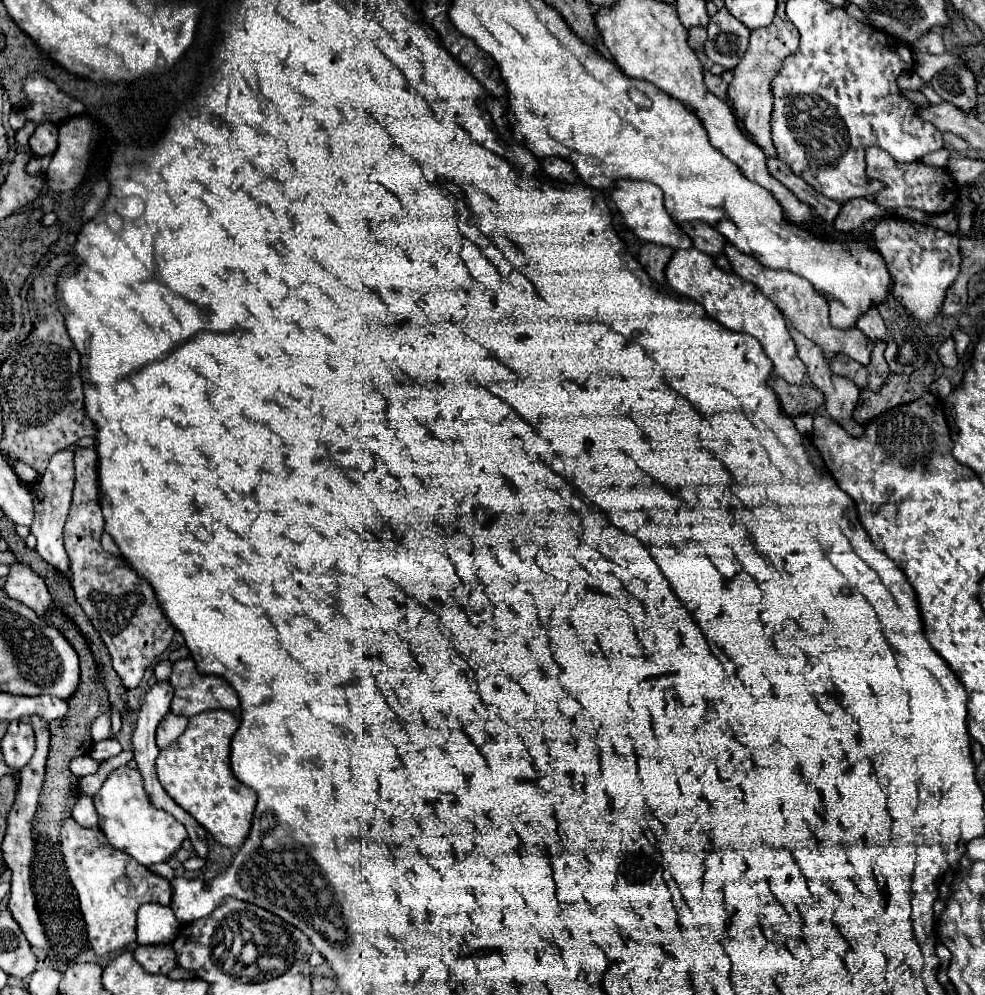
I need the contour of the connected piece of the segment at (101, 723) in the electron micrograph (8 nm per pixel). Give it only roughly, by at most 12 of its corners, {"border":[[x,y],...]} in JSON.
{"border":[[103,712],[95,722],[91,736],[93,740],[109,738],[111,718]]}

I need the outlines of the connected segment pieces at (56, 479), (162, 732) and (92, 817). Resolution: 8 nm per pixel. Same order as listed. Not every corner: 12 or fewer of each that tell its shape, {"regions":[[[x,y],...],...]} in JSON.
{"regions":[[[73,450],[29,486],[31,534],[57,572],[69,568],[63,526],[75,484]],[[169,712],[157,728],[157,746],[167,748],[187,728],[187,718]],[[79,796],[73,818],[81,826],[97,826],[91,798]]]}

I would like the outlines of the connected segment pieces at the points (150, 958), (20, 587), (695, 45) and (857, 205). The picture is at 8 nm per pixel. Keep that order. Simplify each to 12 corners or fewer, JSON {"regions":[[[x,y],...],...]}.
{"regions":[[[167,944],[137,946],[135,960],[151,974],[177,966]],[[21,562],[9,566],[5,592],[45,616],[43,578]],[[705,28],[689,30],[689,46],[693,50],[703,50],[707,40]],[[849,200],[841,206],[833,228],[853,232],[861,224],[885,218],[875,202]]]}

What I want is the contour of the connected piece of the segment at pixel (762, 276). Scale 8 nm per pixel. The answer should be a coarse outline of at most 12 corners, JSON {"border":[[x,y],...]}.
{"border":[[725,244],[735,274],[755,284],[825,352],[869,364],[873,342],[833,328],[805,278],[771,270]]}

